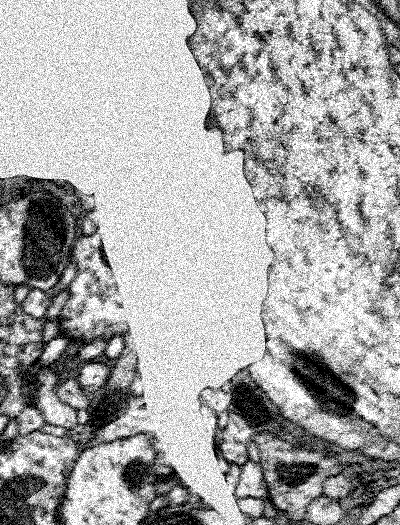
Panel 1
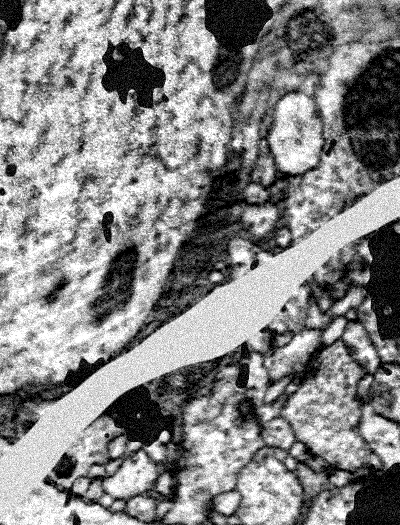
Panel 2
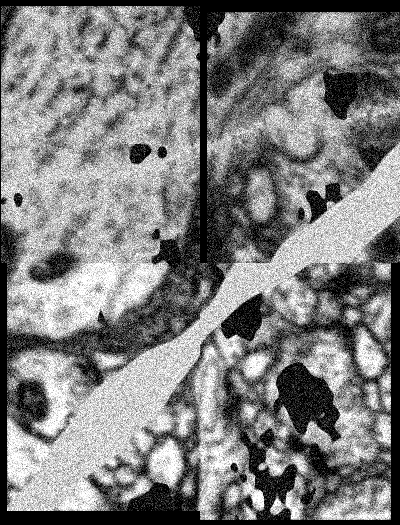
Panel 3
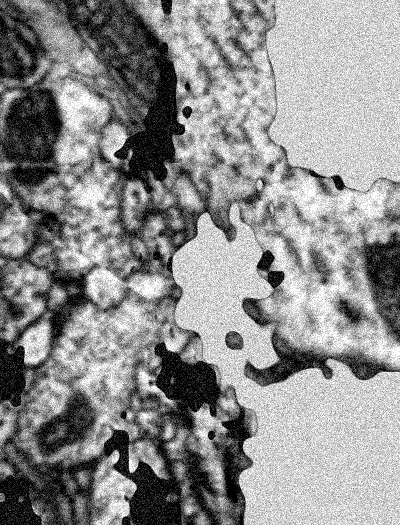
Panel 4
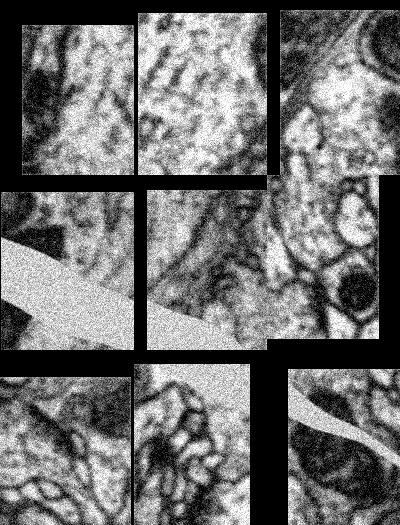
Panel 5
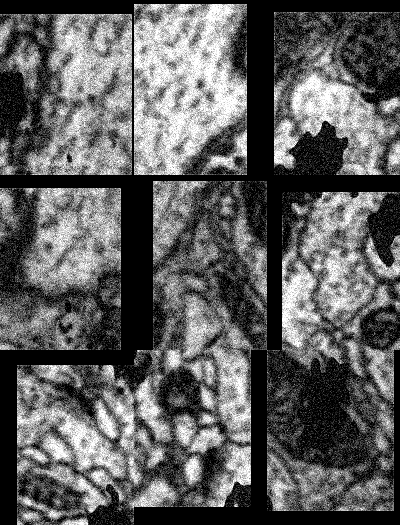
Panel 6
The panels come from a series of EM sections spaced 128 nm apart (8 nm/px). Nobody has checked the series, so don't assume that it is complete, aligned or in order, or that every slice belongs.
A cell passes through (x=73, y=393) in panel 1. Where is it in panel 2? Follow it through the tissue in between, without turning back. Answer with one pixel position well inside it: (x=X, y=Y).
(x=278, y=434)

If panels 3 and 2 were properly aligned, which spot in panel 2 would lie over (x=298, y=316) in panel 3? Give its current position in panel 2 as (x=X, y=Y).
(x=301, y=332)

